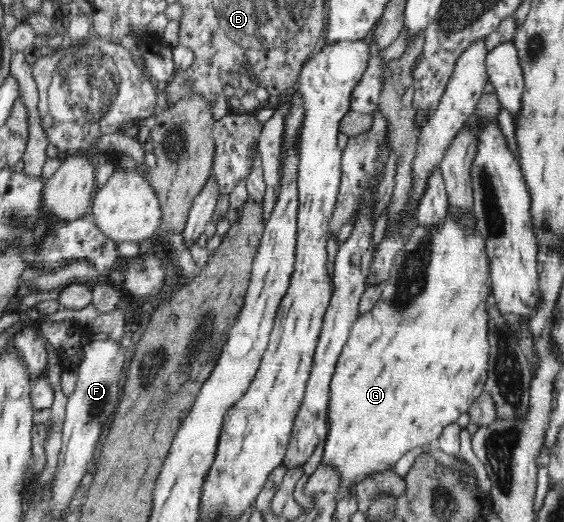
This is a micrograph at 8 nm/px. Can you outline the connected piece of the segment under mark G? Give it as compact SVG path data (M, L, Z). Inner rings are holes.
M446 211L444 222L436 228L429 228L417 223L408 235L402 250L399 250L395 265L391 269L387 281L380 286L382 294L373 308L357 318L351 326L351 331L339 355L333 377L329 385L329 405L327 405L327 418L330 423L324 454L321 464L331 464L340 474L340 487L336 494L336 501L340 501L345 492L357 487L357 482L367 479L369 475L375 475L379 471L391 469L400 460L401 456L408 451L419 452L421 445L438 439L444 427L456 422L457 418L469 411L471 404L484 392L483 387L487 381L487 361L489 359L489 340L487 337L487 325L489 325L489 314L487 314L487 303L492 299L492 282L489 275L489 259L485 252L485 240L477 228L467 230L463 222L457 222L451 214Z

